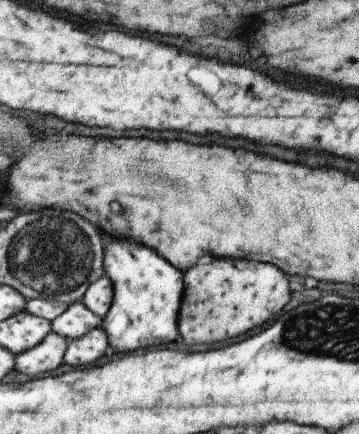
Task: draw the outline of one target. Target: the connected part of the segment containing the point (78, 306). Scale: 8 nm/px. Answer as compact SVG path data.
M81 301L70 302L64 314L51 322L52 332L64 336L65 339L75 340L100 327L102 318L92 312Z

